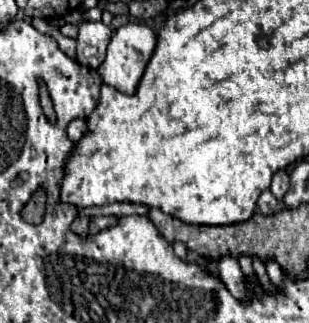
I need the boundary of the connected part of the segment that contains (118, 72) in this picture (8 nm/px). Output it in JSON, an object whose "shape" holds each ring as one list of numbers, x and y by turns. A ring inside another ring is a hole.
{"shape":[[131,21,131,23,121,25,115,31,115,35,107,47,107,57,105,57,103,65,99,67,99,75,101,75,103,83,107,83,107,85,111,85,123,93,129,93,129,95,135,93,139,79,141,79,141,75,143,75,143,71,145,71,145,67,147,67,147,63,155,51,155,45,157,45,157,35,145,23]]}

